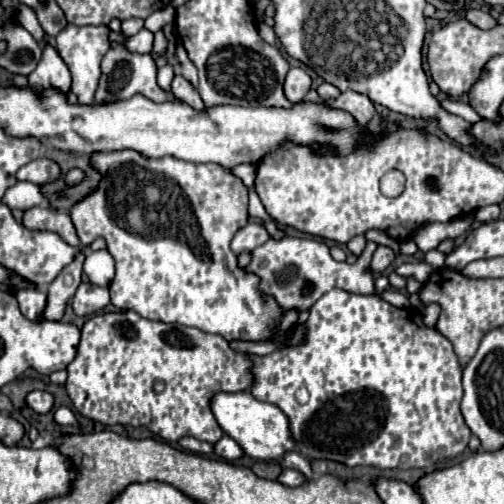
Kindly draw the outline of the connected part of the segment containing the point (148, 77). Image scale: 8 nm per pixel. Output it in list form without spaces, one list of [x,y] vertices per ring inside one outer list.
[[[118,44],[116,48],[110,48],[102,60],[102,78],[100,78],[100,86],[98,86],[94,102],[106,104],[106,100],[110,100],[110,104],[112,104],[114,100],[130,100],[130,96],[136,96],[136,94],[142,94],[154,102],[162,102],[162,100],[182,102],[174,96],[172,90],[164,90],[158,86],[156,64],[150,54],[132,54],[122,44]]]

